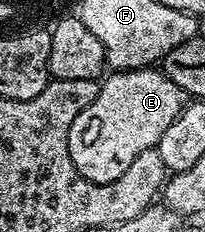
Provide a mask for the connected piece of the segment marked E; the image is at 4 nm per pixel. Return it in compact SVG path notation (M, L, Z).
M146 68L143 70L119 70L110 73L99 85L99 96L75 116L75 124L71 124L67 136L67 148L71 152L71 164L87 180L95 184L111 184L131 168L139 152L154 149L159 140L163 140L163 132L179 117L187 105L187 95L175 80L165 75L164 69Z

